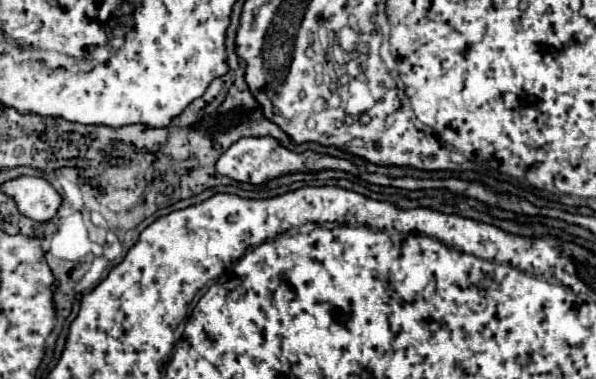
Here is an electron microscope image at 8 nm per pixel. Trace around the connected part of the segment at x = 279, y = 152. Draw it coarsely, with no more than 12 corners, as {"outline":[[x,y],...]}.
{"outline":[[242,137],[216,161],[234,181],[294,171],[360,169],[348,159],[294,153],[272,137]]}

